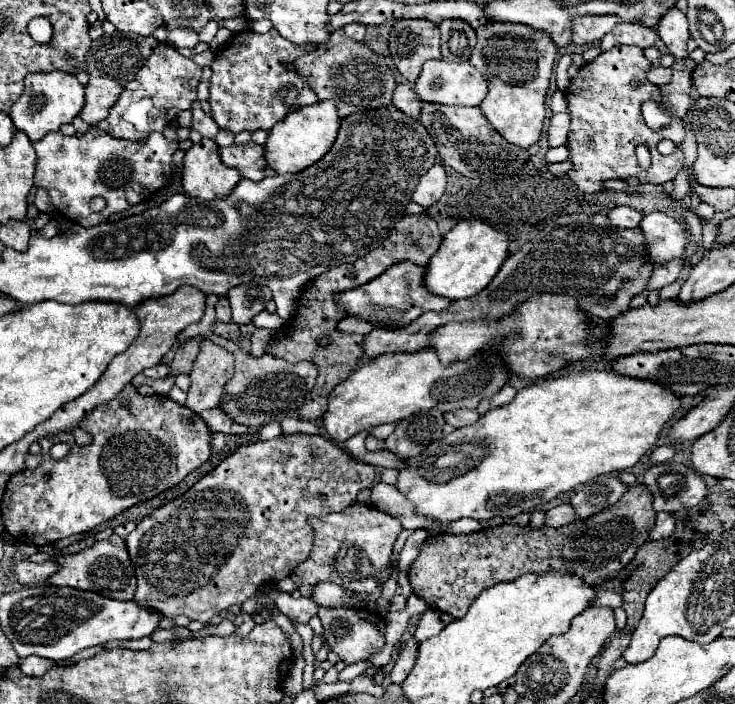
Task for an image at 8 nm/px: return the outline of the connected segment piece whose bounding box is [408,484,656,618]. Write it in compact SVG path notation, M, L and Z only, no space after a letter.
M638 484L630 486L614 506L586 520L574 520L562 528L500 524L472 534L428 536L416 562L410 566L408 580L414 594L420 596L428 608L446 612L452 618L464 616L482 590L498 582L512 582L524 574L568 570L570 574L580 576L588 586L596 588L616 578L634 558L636 550L648 540L654 520L656 512L652 510L652 496L644 484Z

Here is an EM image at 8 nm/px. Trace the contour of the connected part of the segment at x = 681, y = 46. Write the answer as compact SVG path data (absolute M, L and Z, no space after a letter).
M676 6L668 8L666 14L658 18L654 30L662 38L662 42L668 46L668 50L672 52L672 56L676 56L676 58L688 56L688 52L686 52L686 40L688 40L690 32L688 32L686 14L682 10L678 10Z

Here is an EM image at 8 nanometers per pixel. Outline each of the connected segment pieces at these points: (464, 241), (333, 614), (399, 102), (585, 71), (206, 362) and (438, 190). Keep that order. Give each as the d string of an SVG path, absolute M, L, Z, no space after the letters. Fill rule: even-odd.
M460 220L448 230L440 248L430 258L424 272L424 288L436 296L444 296L450 300L476 296L496 276L506 254L508 254L508 236L504 232L494 230L484 222Z
M320 608L318 610L318 618L322 620L322 628L324 628L324 638L326 644L330 646L330 650L334 654L340 656L342 662L356 664L362 660L372 658L374 654L378 654L384 644L386 644L386 622L382 622L380 618L380 626L376 624L374 612L370 610L360 610L360 608L346 608L346 610L338 610L338 608Z
M398 84L398 86L394 88L392 104L394 104L398 110L404 110L404 114L408 114L408 116L412 116L412 118L418 118L420 106L422 106L418 94L416 94L408 84Z
M614 46L602 52L596 60L584 64L578 76L570 82L566 90L570 112L570 134L566 148L570 152L572 170L568 172L568 176L582 194L602 192L606 180L628 180L632 176L638 176L642 182L664 184L668 180L674 180L674 176L682 168L684 154L680 148L676 148L670 156L662 156L656 150L656 144L660 140L672 140L674 144L680 144L684 140L684 122L676 114L672 114L668 126L650 130L642 118L642 104L646 100L658 104L662 102L660 88L646 80L650 68L652 62L638 46ZM632 80L640 80L640 86L632 88ZM640 144L648 146L652 152L652 166L648 170L642 170L636 162L634 150Z
M204 338L200 342L200 352L194 360L194 368L190 372L190 390L188 390L188 408L194 412L202 412L214 408L220 402L222 386L234 374L234 356Z
M432 166L420 178L420 184L412 194L412 200L418 202L420 206L424 206L424 202L438 202L446 194L446 186L448 186L448 176L444 166Z

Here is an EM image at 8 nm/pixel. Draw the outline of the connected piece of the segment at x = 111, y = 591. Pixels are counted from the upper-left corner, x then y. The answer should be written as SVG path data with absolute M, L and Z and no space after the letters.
M112 536L110 540L94 542L90 548L84 548L78 554L70 554L66 558L60 558L60 570L56 576L50 578L56 586L72 586L78 590L92 590L98 594L104 594L106 598L116 600L132 600L136 592L136 576L134 576L134 564L128 556L128 548L124 538Z

